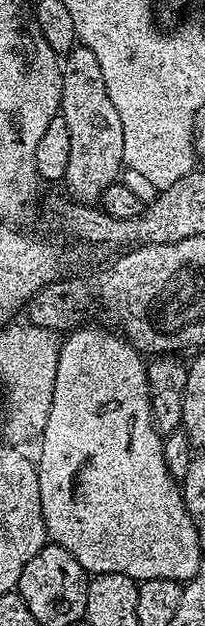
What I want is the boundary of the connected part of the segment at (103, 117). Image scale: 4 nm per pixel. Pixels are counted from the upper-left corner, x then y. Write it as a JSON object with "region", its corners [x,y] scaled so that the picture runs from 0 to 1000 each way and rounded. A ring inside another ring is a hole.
{"region":[[[376,69],[302,97],[302,158],[288,185],[322,190],[341,208],[341,256],[307,294],[356,316],[415,324],[473,323],[517,299],[571,294],[605,264],[595,241],[595,190],[537,165],[498,105],[439,75]]]}

